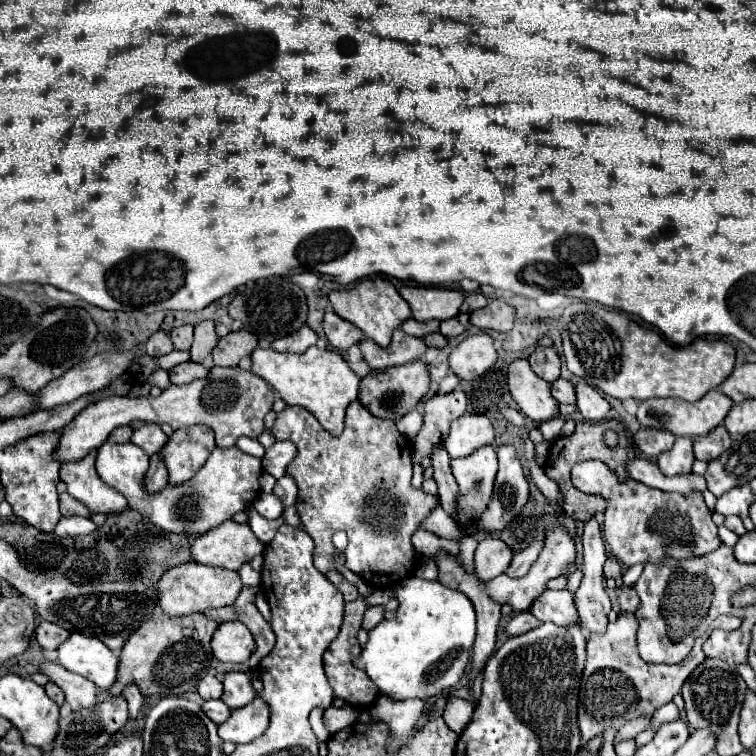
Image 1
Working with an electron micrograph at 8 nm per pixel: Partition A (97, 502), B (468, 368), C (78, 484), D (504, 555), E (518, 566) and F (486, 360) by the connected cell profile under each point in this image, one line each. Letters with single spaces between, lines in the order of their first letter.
A C
B F
D
E

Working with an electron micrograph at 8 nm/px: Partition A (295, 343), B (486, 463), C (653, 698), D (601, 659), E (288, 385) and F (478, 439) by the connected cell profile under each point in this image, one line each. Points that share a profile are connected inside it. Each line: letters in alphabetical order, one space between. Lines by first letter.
A
B
C D
E
F

